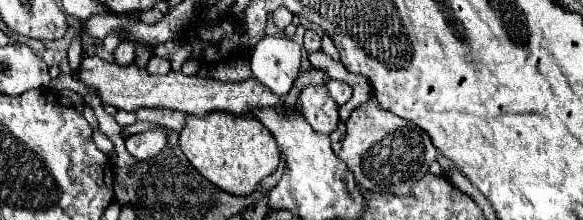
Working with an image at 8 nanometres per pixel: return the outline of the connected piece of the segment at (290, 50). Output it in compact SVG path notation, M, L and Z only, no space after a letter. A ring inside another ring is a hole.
M265 36L251 52L251 70L255 80L277 96L285 96L299 76L301 48L287 36Z

